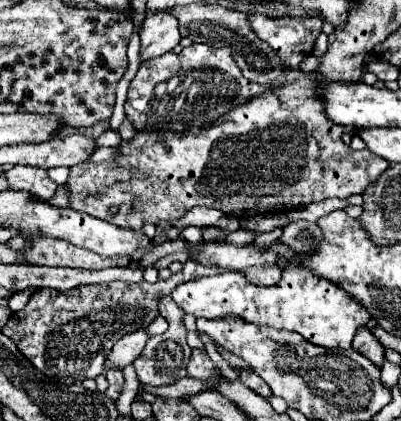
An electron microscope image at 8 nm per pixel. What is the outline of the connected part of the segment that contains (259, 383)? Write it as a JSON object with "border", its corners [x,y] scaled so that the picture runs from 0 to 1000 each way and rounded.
{"border":[[[591,881],[591,886],[599,891],[596,903],[621,919],[626,926],[636,929],[653,943],[671,948],[676,941],[678,931],[671,917],[631,884],[618,884],[618,881]]]}

